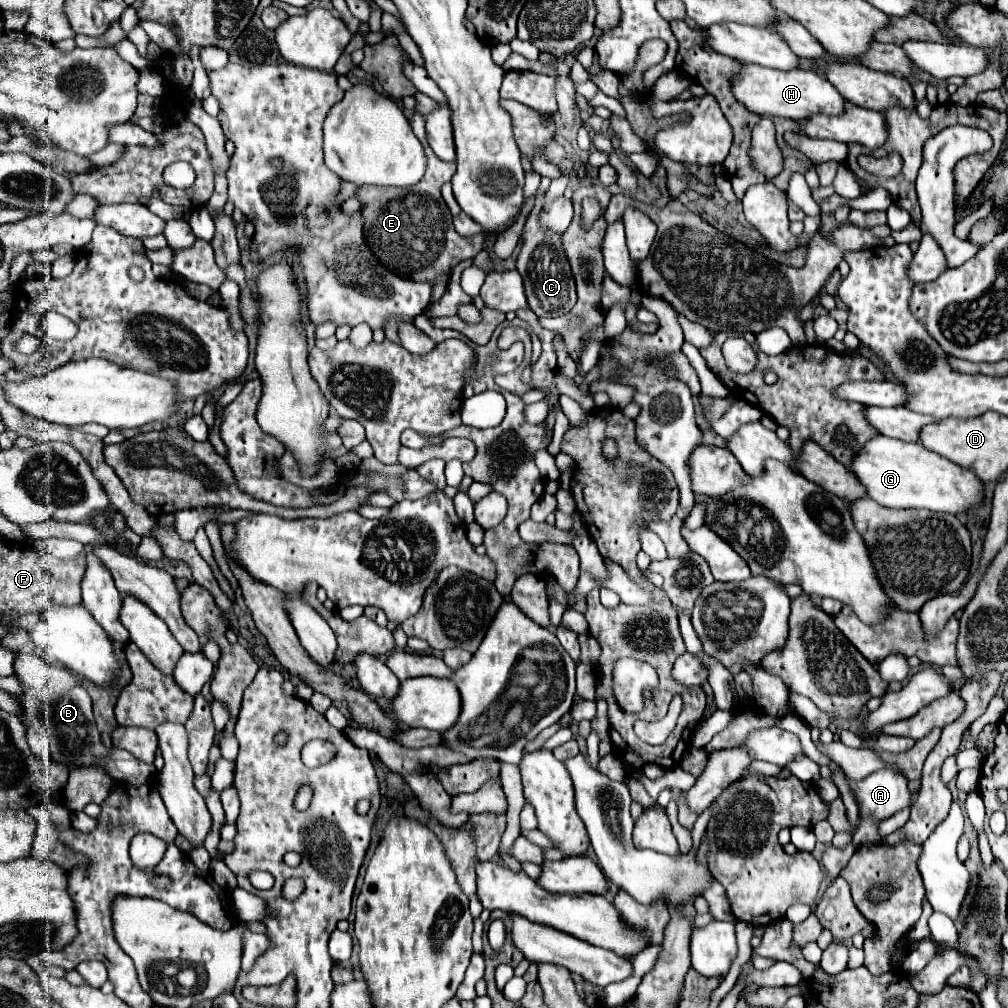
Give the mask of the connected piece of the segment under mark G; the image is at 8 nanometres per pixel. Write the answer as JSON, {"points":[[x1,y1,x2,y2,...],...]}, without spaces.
{"points":[[878,435,854,457,850,469,876,503,892,509,928,509,962,515,984,501,984,485,976,473,940,457,922,443,906,443]]}

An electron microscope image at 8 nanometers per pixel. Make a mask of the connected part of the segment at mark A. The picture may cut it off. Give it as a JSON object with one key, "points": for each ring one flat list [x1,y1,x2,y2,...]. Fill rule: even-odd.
{"points":[[842,769,840,770,848,787,850,787,850,791,854,793,854,799,856,799,856,805,858,805,858,815,860,815,860,821,858,821,854,833,852,833,852,845,854,847,880,845,882,837,876,831,878,823,892,817,900,809,912,805,912,795,908,791,908,779,904,775,898,775,898,773,890,771,890,769,880,769,880,771,874,771,872,775,868,775,866,779,862,779,862,781,852,781,844,774]]}

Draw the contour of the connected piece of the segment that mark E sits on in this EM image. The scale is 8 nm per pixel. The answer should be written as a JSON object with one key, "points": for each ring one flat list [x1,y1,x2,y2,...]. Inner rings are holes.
{"points":[[414,113,412,129,420,139,426,157,428,169,424,177,414,187,358,187,356,197,360,199,362,219,364,219,364,239,368,249,378,257,378,261,392,273,398,273,402,279,432,281,432,303,436,303,448,285,450,271,464,259,476,257,484,249,488,233,478,233,474,237,462,237,452,225,452,215,448,205,442,199,442,185,452,179,456,173,456,163,440,161,430,145,426,143,424,115]]}

